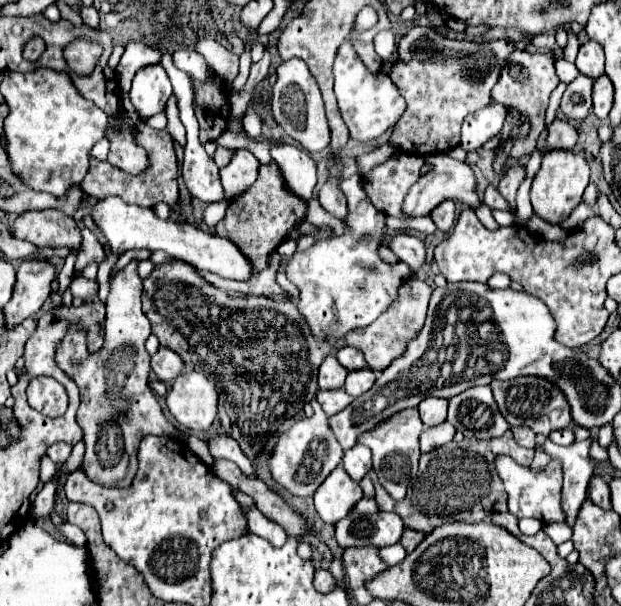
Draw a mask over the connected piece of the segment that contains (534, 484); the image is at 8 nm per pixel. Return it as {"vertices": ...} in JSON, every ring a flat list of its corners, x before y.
{"vertices":[[497,457,497,473,503,479,505,491,509,495,507,503,509,503,509,513,515,515,517,519,523,517,533,517,539,519,541,523,553,523,553,521,563,521,563,509,561,509,561,481,563,481,563,473,561,473,561,465,557,465,557,461,551,461,545,471,541,473,533,473,529,471,529,467,521,467,517,465,511,457]]}

